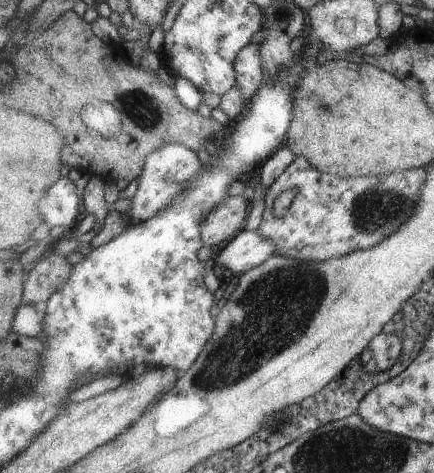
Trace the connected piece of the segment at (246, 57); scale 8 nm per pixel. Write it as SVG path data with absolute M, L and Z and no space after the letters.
M252 43L238 55L237 59L237 83L246 104L252 102L252 97L257 95L256 91L265 83L265 73L262 44Z

